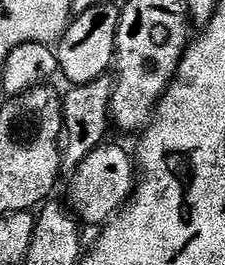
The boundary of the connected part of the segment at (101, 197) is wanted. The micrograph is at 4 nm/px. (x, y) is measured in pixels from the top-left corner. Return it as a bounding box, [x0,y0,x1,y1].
[68,141,139,229]

